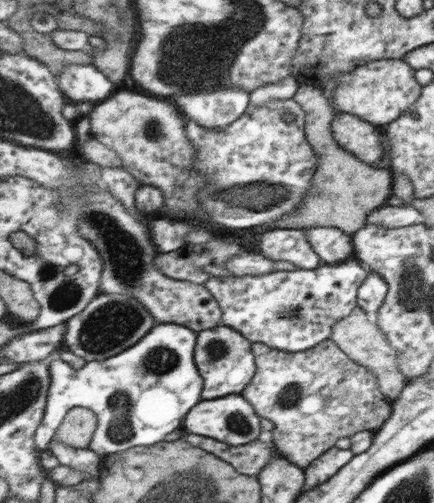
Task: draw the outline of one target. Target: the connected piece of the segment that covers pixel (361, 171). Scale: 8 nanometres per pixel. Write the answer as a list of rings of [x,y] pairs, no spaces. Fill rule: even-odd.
[[[315,84],[304,85],[294,94],[306,112],[305,131],[307,140],[319,157],[316,171],[310,182],[310,190],[304,196],[304,203],[298,211],[284,214],[272,223],[263,223],[244,233],[259,233],[260,236],[276,229],[312,229],[312,227],[334,227],[353,235],[365,225],[366,216],[382,206],[398,205],[400,201],[393,195],[393,179],[390,169],[374,169],[357,159],[347,149],[342,149],[333,138],[331,123],[334,118],[333,108],[324,97],[323,91]]]

